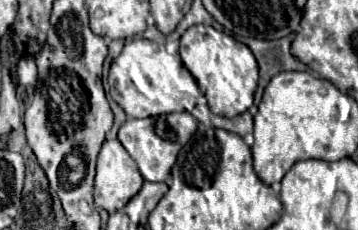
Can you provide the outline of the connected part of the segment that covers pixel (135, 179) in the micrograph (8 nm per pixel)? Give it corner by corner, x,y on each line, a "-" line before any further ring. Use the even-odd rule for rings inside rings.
108,139
102,145
102,151
98,155
98,165
96,165
96,181
94,181
94,201
98,207
106,209
108,213
114,213
122,209
142,187
144,179
140,171
136,171
136,163
128,159
128,151
120,147
118,139

